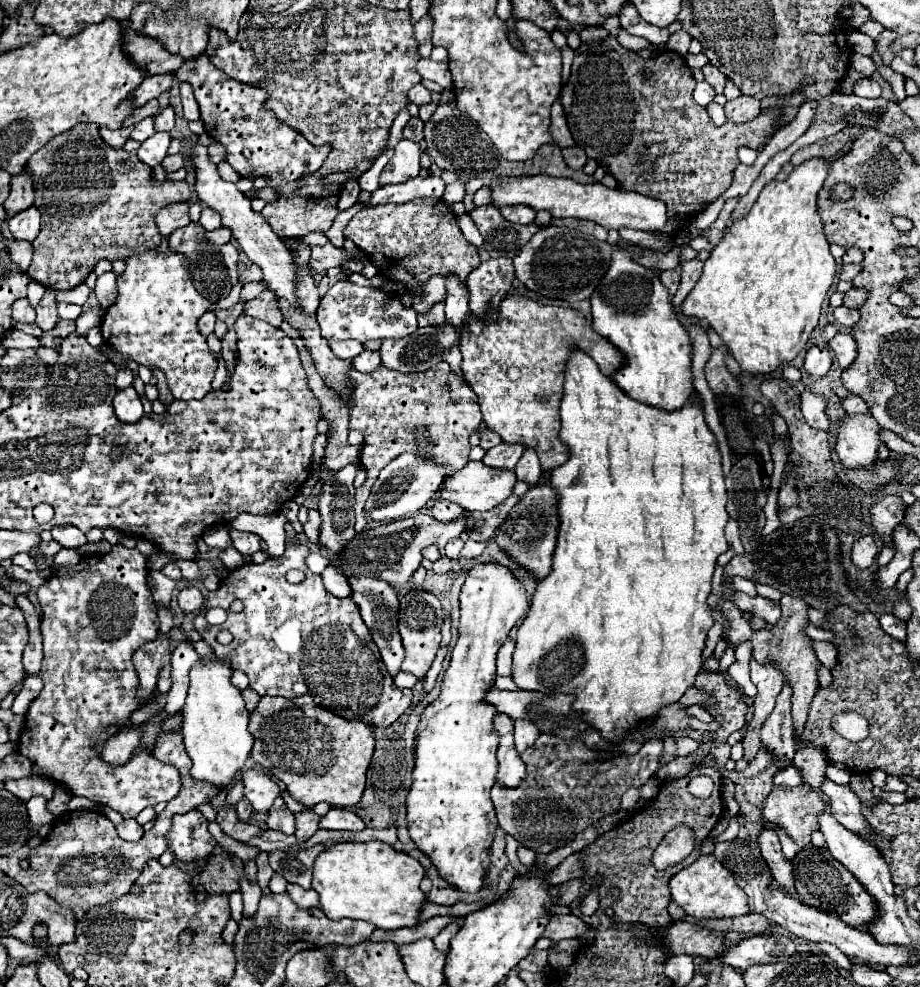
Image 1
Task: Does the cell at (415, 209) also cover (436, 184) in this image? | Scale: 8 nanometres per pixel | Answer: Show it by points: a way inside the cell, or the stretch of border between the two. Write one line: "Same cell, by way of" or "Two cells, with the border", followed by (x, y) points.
Two cells, with the border (365, 207), (389, 203), (401, 204), (404, 202), (410, 202), (410, 200), (415, 200), (416, 198), (442, 198)

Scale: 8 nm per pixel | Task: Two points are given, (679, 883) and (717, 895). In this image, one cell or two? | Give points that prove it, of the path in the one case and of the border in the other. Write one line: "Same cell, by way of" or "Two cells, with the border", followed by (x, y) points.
Same cell, by way of (694, 892), (713, 901)

